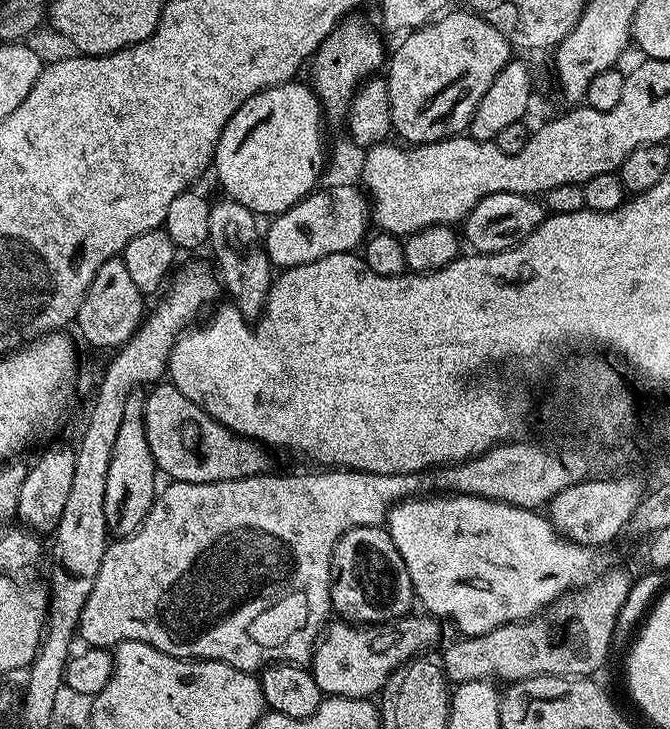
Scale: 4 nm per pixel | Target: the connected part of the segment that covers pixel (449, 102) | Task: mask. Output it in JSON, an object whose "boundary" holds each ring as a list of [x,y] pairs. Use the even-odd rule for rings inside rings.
{"boundary":[[[467,10],[446,12],[431,24],[407,33],[401,40],[404,41],[387,61],[386,79],[390,90],[390,110],[395,135],[400,135],[401,141],[412,146],[461,135],[467,129],[478,102],[482,102],[482,94],[490,90],[494,78],[498,78],[502,66],[508,64],[514,52],[513,45],[508,43],[489,20]]]}

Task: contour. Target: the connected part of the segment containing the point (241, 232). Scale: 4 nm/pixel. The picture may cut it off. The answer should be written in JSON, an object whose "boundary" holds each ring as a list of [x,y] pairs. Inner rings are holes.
{"boundary":[[[222,198],[222,201],[215,201],[212,204],[208,246],[209,249],[212,248],[212,252],[216,258],[218,264],[216,268],[225,291],[227,293],[228,291],[230,292],[231,296],[229,297],[247,320],[256,320],[263,315],[265,302],[268,300],[269,290],[274,279],[272,265],[269,262],[268,253],[264,249],[261,231],[260,229],[258,230],[256,223],[258,223],[258,220],[255,213],[246,210],[244,206],[234,200]]]}

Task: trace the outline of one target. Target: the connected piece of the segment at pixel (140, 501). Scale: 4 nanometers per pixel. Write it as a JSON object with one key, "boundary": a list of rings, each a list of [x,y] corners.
{"boundary":[[[142,386],[130,390],[122,410],[122,426],[118,426],[118,438],[114,438],[114,454],[110,454],[110,470],[106,470],[106,496],[104,514],[109,529],[117,537],[129,536],[146,518],[158,495],[158,469],[150,454],[150,442],[146,442],[144,406],[147,389]]]}

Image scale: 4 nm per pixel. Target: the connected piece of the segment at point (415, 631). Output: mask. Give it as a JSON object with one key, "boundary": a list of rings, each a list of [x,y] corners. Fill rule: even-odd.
{"boundary":[[[409,614],[404,619],[392,620],[389,624],[354,624],[342,619],[329,623],[317,643],[316,651],[312,654],[310,665],[310,671],[318,682],[321,693],[325,697],[345,696],[359,700],[375,697],[395,668],[402,666],[414,656],[427,653],[439,642],[441,621],[427,614],[416,615]]]}

